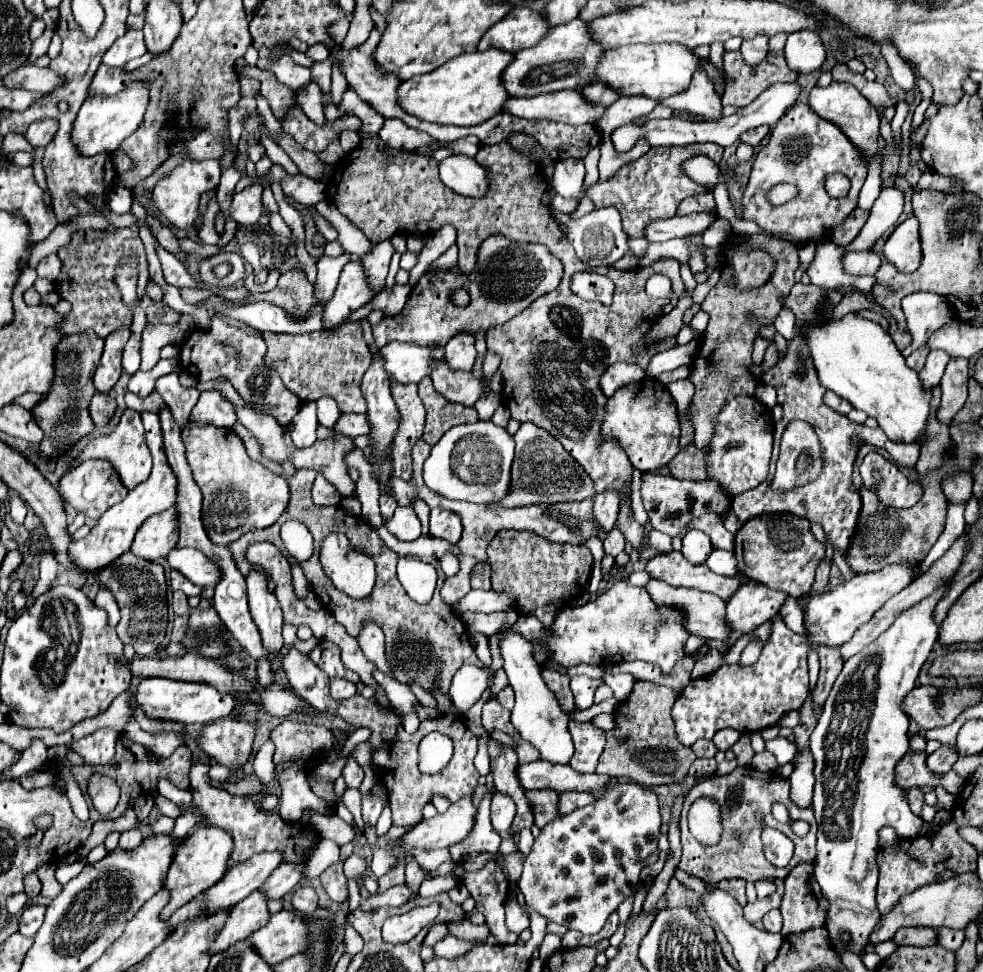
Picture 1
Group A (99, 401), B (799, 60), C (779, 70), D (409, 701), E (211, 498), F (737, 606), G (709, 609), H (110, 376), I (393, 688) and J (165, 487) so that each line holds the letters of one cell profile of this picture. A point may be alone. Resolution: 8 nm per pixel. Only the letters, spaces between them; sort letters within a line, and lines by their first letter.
A
B
C
D I
E
F
G
H
J

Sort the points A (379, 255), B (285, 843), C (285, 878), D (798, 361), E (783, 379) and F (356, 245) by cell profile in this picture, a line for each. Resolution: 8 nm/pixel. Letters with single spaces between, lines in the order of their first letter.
A
B
C
D E
F

